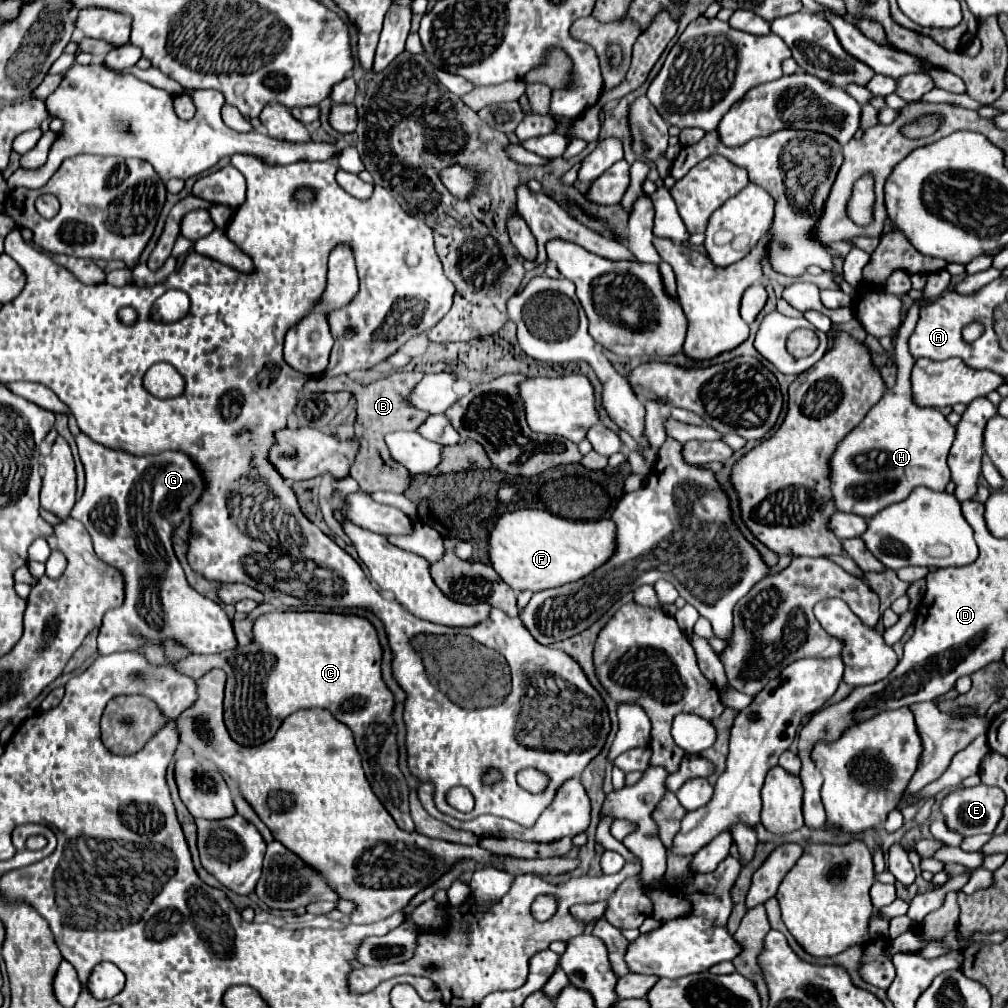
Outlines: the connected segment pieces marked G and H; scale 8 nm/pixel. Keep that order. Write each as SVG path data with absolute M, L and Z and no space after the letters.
M83 433L77 435L77 447L87 485L83 497L69 515L85 525L97 557L119 569L125 583L123 605L107 611L99 627L99 655L143 649L151 663L165 663L159 645L159 639L165 637L173 637L199 655L237 649L231 619L219 603L189 587L171 547L173 529L189 515L191 505L195 505L203 493L201 471L195 463L185 453L173 451L155 457L135 457L123 451L111 451Z
M919 301L909 309L907 319L899 329L899 337L895 339L895 359L899 365L897 385L887 389L883 399L867 413L863 423L843 439L831 457L831 483L835 483L837 511L857 513L869 519L881 509L907 499L915 487L945 491L951 481L947 455L953 445L955 425L951 425L939 409L919 407L911 397L909 373L915 359L911 359L907 341L915 329L917 313Z

